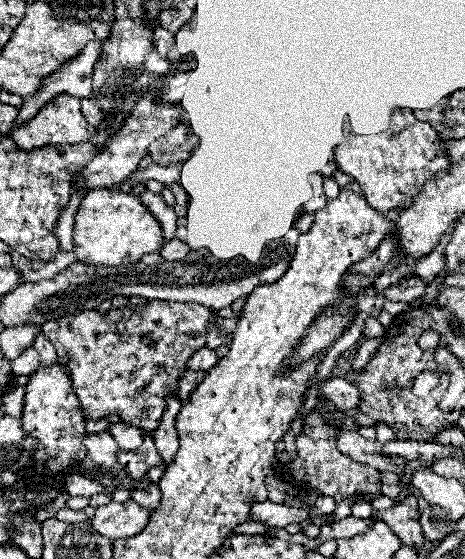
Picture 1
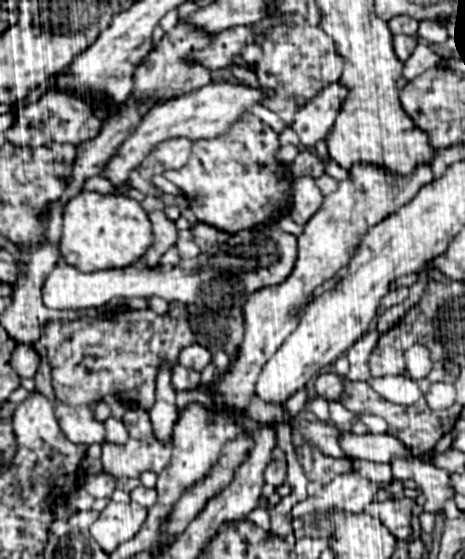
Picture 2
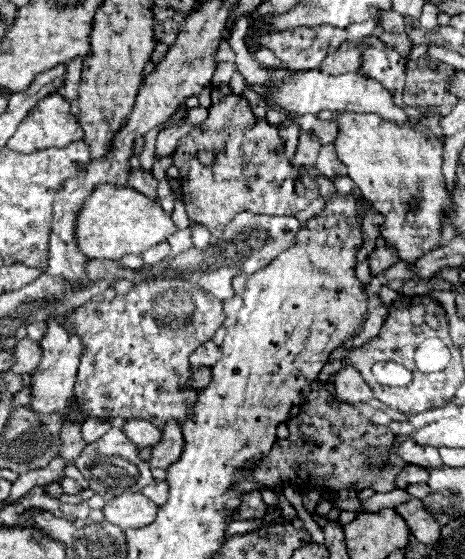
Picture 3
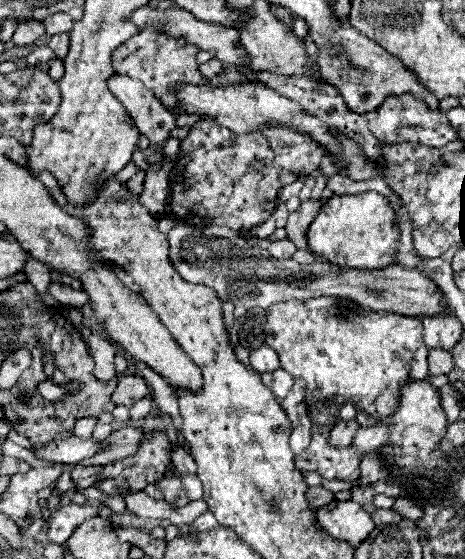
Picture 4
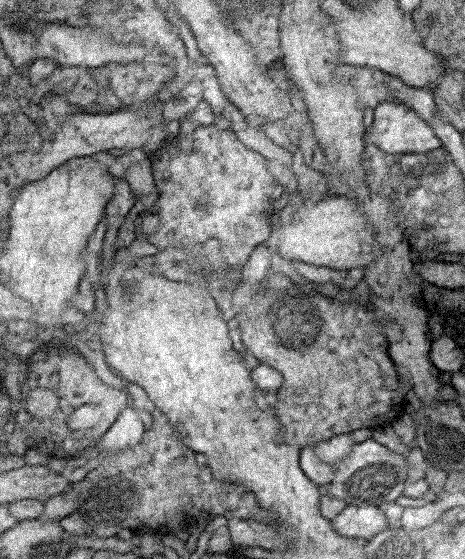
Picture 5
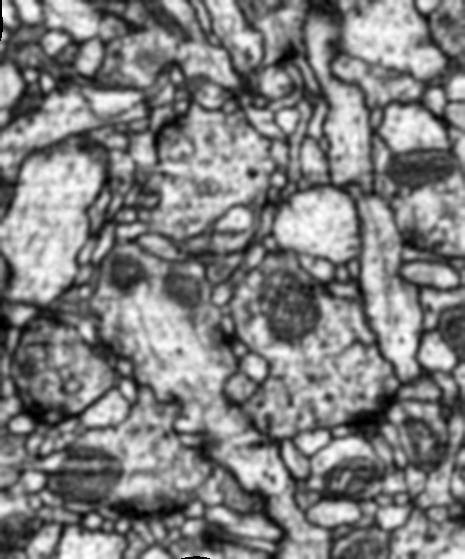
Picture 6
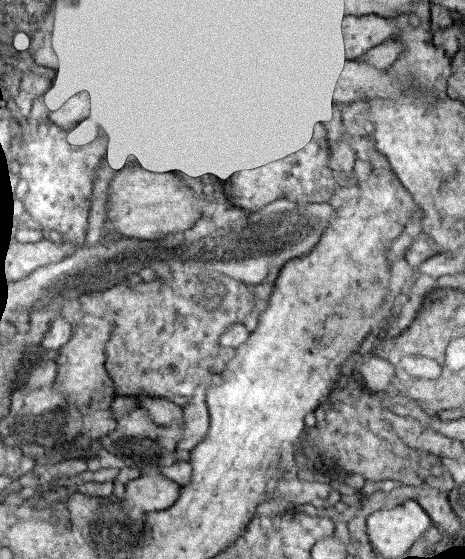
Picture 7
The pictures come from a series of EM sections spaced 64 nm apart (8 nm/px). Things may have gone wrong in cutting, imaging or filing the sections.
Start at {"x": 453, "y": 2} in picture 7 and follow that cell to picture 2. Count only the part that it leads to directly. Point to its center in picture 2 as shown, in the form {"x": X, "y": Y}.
{"x": 401, "y": 25}

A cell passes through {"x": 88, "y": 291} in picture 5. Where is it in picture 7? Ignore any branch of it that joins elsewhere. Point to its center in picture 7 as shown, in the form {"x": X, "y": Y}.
{"x": 424, "y": 247}

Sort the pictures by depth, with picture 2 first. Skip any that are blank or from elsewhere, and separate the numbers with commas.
2, 4, 1, 7, 3, 5, 6

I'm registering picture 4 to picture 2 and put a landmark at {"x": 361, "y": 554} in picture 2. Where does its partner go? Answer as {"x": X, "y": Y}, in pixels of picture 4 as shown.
{"x": 103, "y": 554}

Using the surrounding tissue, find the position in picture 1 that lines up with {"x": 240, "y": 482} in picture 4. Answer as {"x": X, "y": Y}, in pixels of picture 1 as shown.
{"x": 224, "y": 482}

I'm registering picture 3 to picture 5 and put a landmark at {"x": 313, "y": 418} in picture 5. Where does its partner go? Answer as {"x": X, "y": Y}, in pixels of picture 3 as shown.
{"x": 166, "y": 402}

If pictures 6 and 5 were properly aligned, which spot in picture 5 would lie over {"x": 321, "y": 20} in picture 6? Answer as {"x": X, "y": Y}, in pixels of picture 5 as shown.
{"x": 304, "y": 29}

